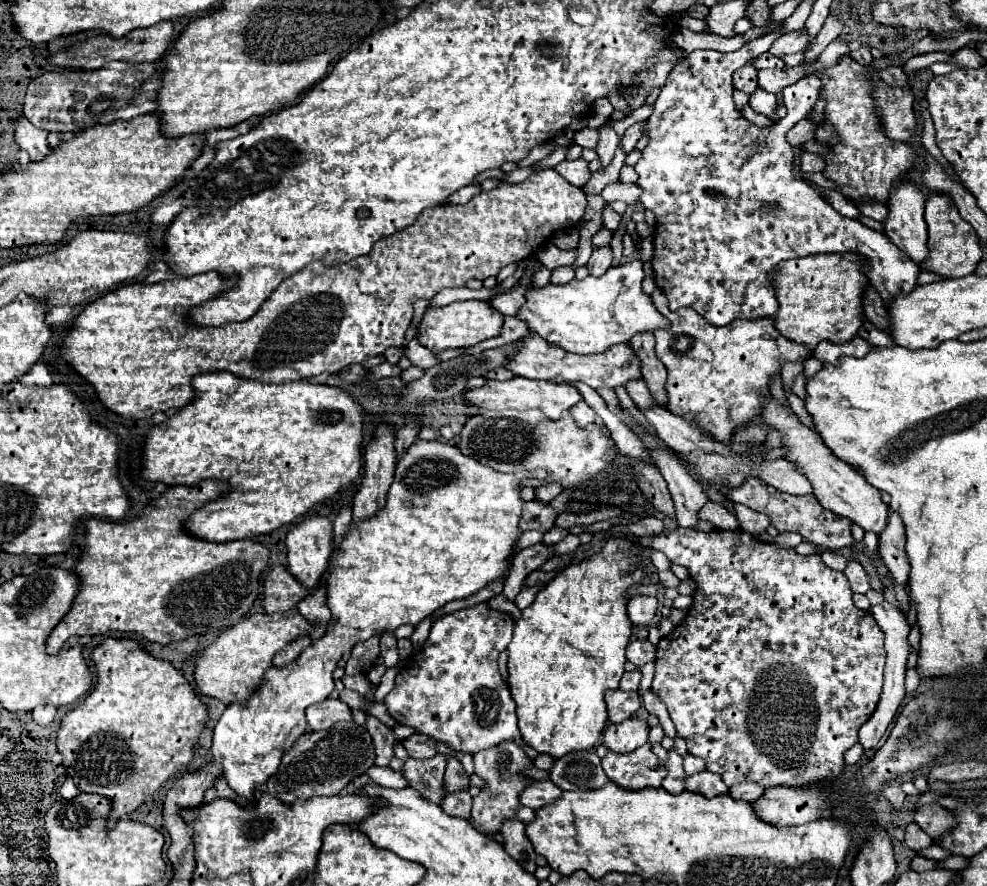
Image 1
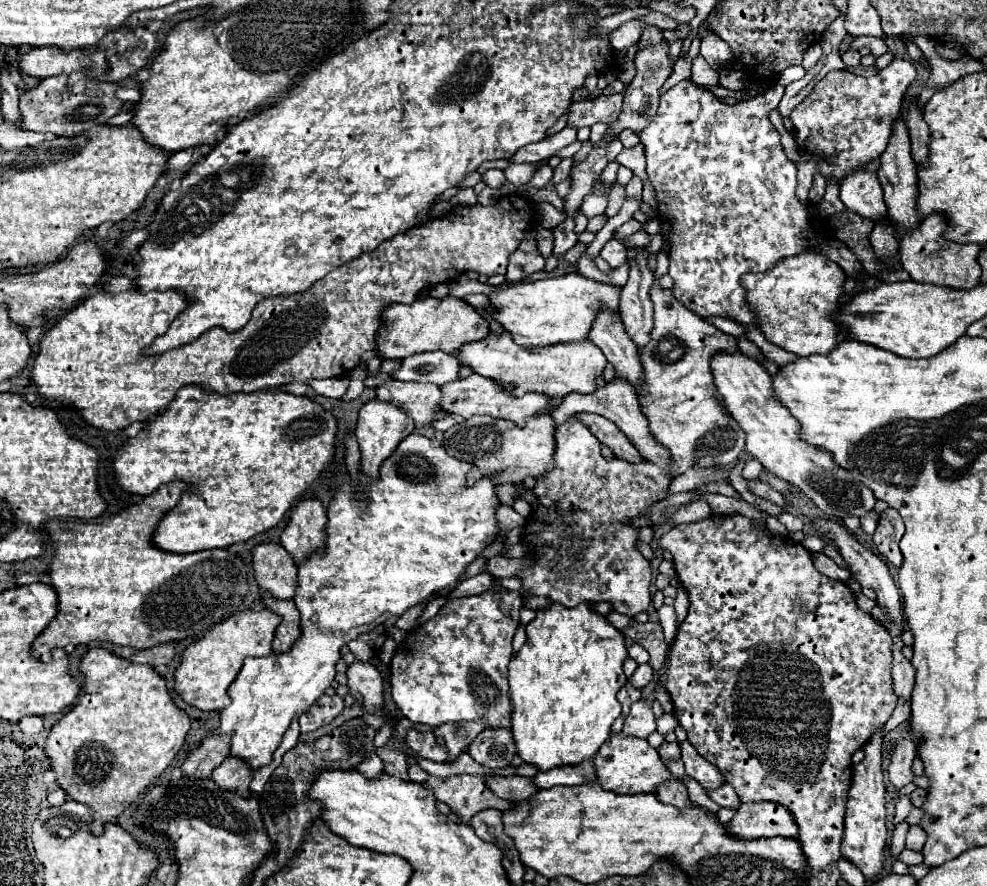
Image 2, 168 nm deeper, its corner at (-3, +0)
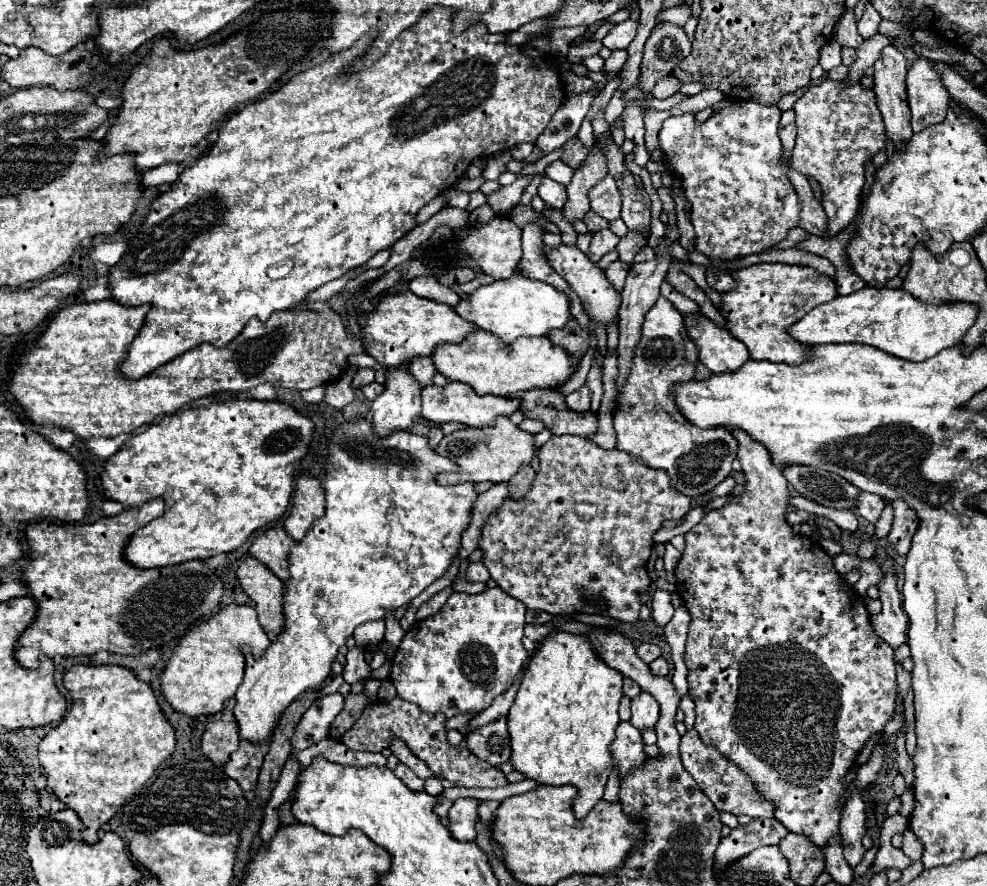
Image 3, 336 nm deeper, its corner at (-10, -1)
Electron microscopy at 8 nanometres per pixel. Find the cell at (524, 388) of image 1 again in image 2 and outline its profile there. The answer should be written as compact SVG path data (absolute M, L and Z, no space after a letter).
M471 374L469 378L449 382L449 384L441 386L441 390L443 390L441 408L451 414L459 414L463 418L471 418L475 414L489 414L495 418L509 418L521 426L531 416L539 416L541 412L555 410L553 398L545 398L545 394L525 394L521 398L513 398L513 394L509 394L509 390L501 390L501 386L497 386L497 382L489 382L489 378L481 378L479 374Z

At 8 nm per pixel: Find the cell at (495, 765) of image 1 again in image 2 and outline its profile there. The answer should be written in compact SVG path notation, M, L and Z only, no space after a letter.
M483 730L469 746L469 754L475 762L489 768L509 766L515 756L515 742L511 730Z

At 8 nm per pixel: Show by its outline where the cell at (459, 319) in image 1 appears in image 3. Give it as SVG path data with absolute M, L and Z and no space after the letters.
M410 289L386 293L376 303L374 311L360 315L360 333L364 349L384 367L398 367L408 359L432 355L438 343L460 343L472 331L476 331L476 327L456 315L450 305L418 297Z

